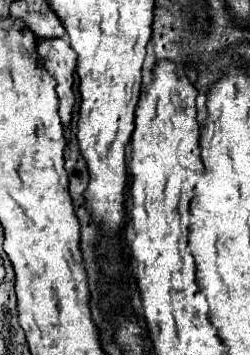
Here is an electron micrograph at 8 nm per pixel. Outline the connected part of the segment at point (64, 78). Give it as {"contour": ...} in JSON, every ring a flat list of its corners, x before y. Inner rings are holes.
{"contour":[[63,37,41,39,37,43,37,51,39,51,41,59,45,61,47,71,57,81,59,115,61,115,63,125,67,129,69,121,71,121,71,109,73,109,73,103,75,103,75,95,73,95,73,69,75,69,77,55,75,55,71,45]]}

